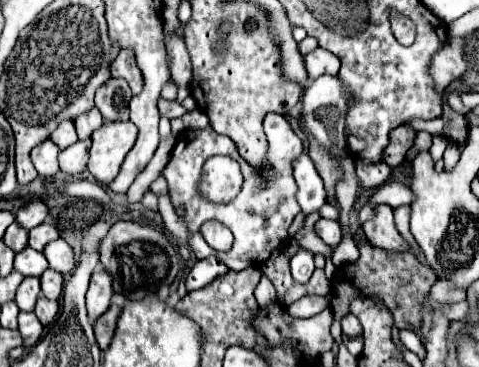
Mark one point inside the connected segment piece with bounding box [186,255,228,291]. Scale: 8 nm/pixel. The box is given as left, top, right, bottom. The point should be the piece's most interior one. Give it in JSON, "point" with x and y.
{"point":[204,271]}

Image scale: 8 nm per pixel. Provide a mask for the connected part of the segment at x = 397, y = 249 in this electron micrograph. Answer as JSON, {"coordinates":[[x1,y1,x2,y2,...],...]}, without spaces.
{"coordinates":[[378,205,376,217,362,225,366,229,366,239,370,245,384,249,388,253,404,253,410,251,408,241,398,233,394,223,394,209,390,205]]}

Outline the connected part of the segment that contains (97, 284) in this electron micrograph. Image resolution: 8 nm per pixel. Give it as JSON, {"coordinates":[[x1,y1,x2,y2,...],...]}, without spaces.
{"coordinates":[[96,271,92,273,90,279,90,289,86,293,86,307,88,307,88,317,96,321,108,307,112,299,112,275,108,271]]}

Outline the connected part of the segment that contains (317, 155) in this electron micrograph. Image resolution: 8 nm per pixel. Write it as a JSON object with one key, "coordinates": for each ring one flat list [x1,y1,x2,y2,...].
{"coordinates":[[310,145,308,155,312,157,320,177,324,179,324,185,328,191,328,203,338,207,338,203,334,201,334,181,338,181,338,165,334,165,334,161,330,161,330,157,326,157,326,153,322,153,322,149,318,149,318,145]]}

